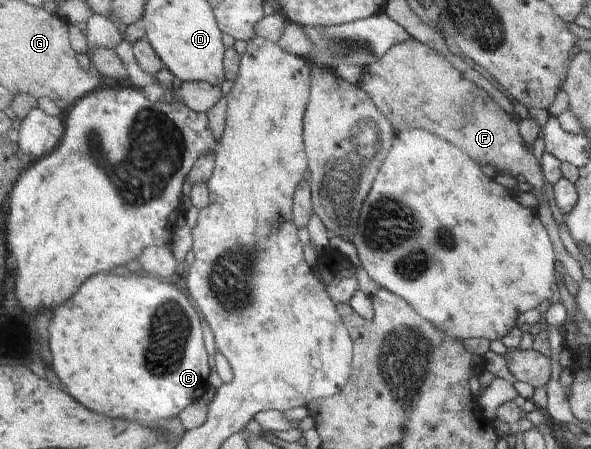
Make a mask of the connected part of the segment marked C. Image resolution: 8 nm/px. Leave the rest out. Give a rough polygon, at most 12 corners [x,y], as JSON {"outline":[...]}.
{"outline":[[101,275],[53,309],[52,368],[95,413],[167,422],[209,391],[173,282]]}

